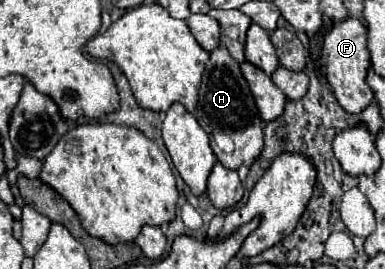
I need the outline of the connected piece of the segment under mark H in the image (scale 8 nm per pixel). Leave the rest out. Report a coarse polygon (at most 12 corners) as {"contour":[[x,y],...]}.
{"contour":[[225,46],[205,66],[195,112],[229,170],[263,150],[261,118]]}

